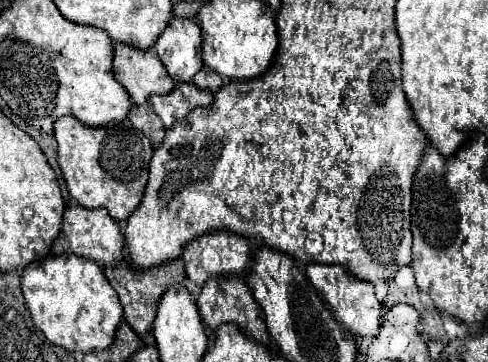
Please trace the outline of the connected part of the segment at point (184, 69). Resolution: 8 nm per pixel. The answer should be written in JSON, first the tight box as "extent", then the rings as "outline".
{"extent":[155,17,203,83],"outline":[[[173,17],[167,29],[159,35],[155,51],[175,83],[189,83],[191,77],[203,67],[199,25],[193,19]]]}

